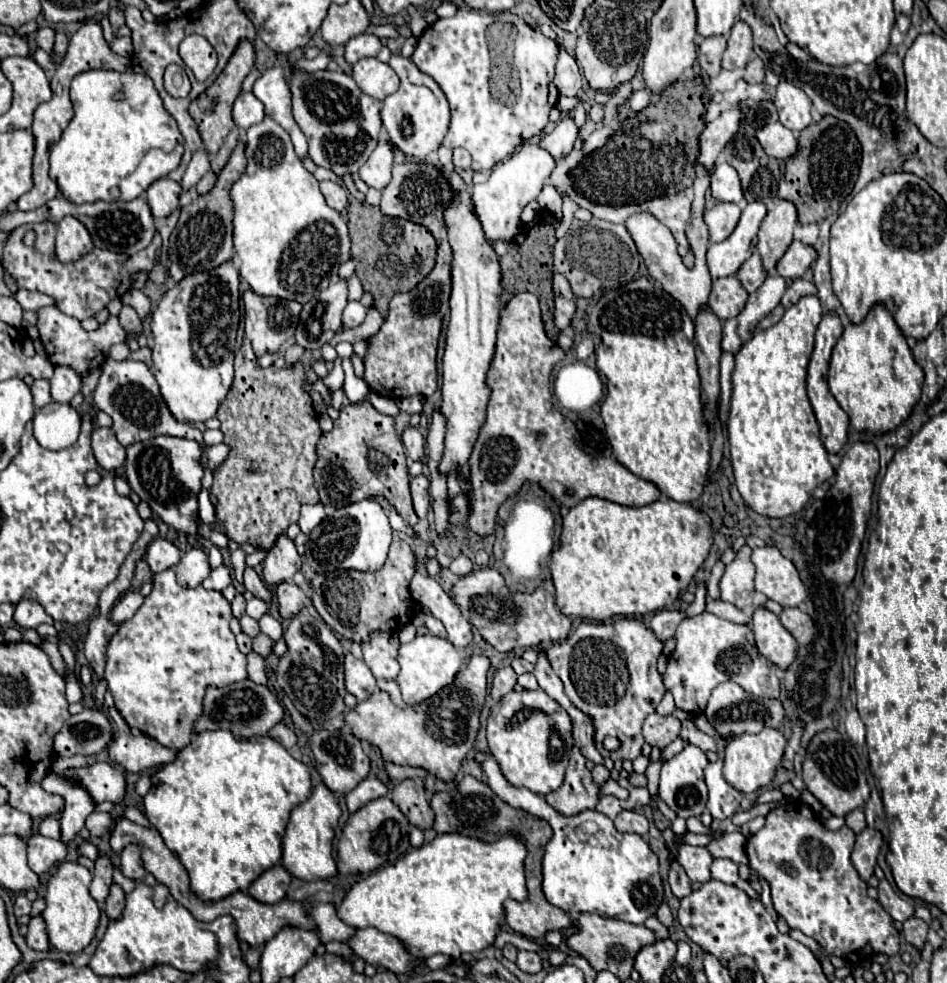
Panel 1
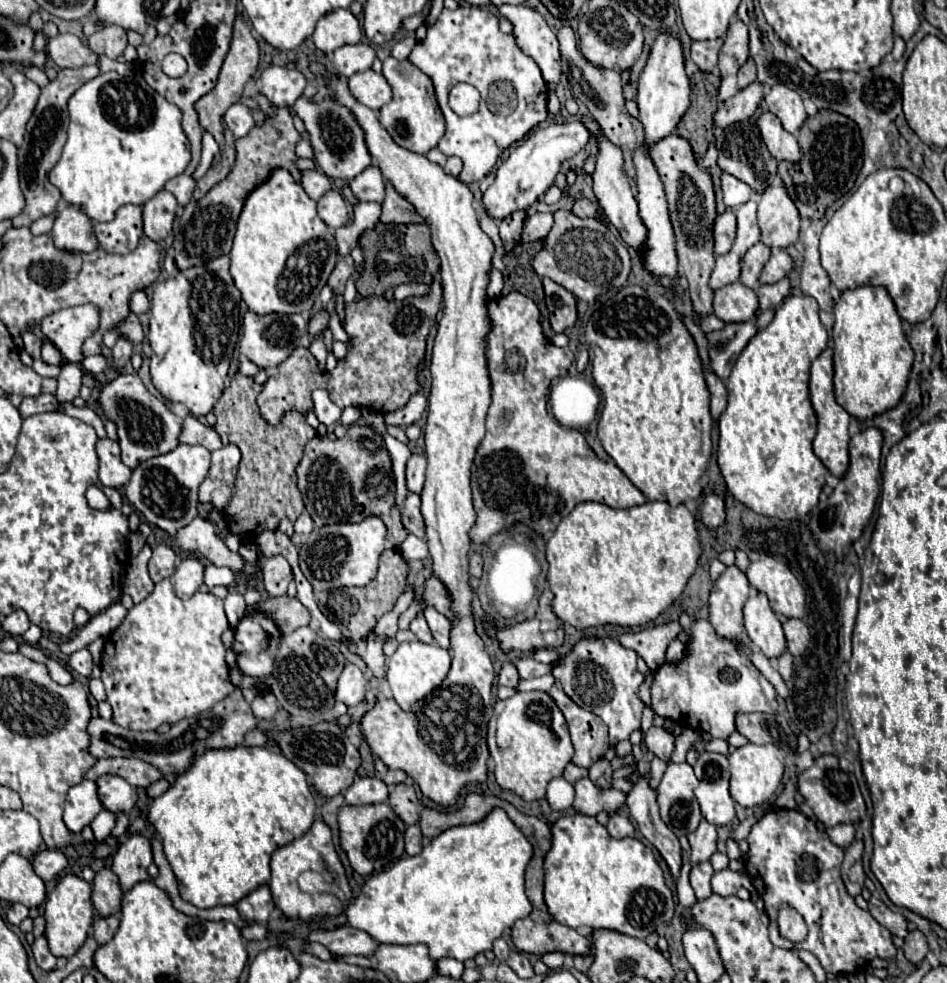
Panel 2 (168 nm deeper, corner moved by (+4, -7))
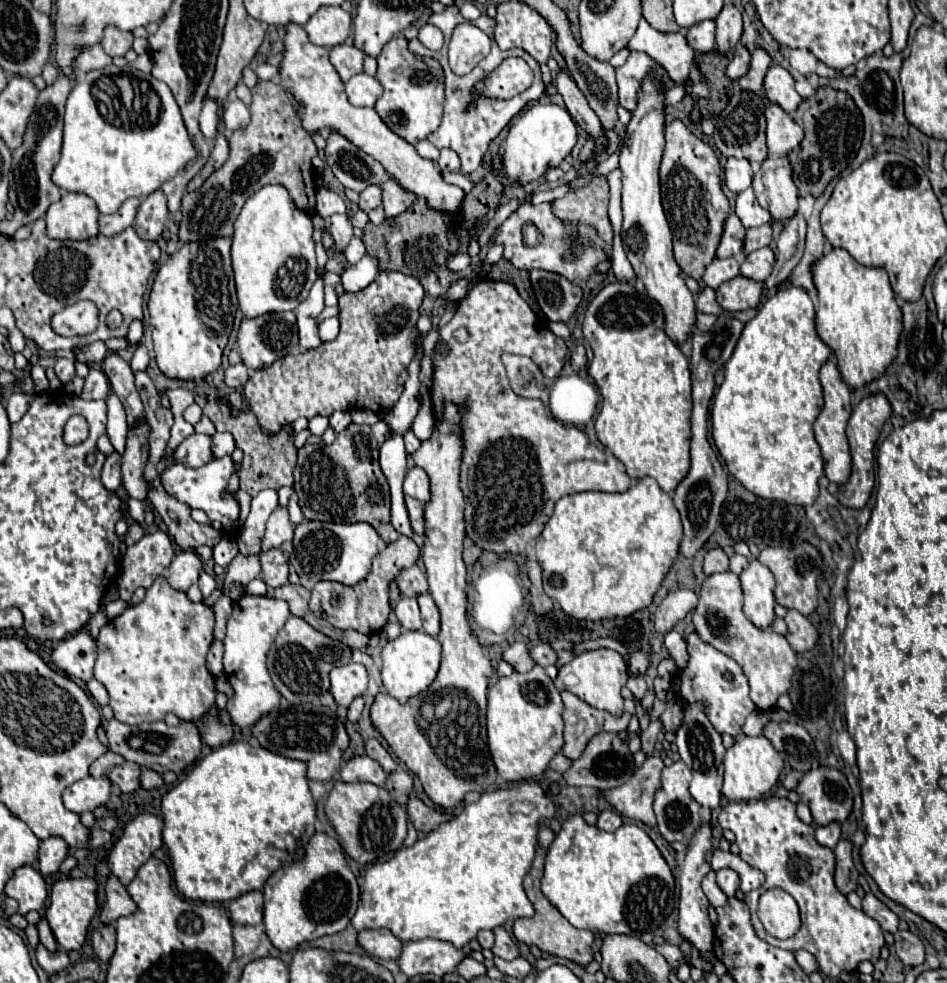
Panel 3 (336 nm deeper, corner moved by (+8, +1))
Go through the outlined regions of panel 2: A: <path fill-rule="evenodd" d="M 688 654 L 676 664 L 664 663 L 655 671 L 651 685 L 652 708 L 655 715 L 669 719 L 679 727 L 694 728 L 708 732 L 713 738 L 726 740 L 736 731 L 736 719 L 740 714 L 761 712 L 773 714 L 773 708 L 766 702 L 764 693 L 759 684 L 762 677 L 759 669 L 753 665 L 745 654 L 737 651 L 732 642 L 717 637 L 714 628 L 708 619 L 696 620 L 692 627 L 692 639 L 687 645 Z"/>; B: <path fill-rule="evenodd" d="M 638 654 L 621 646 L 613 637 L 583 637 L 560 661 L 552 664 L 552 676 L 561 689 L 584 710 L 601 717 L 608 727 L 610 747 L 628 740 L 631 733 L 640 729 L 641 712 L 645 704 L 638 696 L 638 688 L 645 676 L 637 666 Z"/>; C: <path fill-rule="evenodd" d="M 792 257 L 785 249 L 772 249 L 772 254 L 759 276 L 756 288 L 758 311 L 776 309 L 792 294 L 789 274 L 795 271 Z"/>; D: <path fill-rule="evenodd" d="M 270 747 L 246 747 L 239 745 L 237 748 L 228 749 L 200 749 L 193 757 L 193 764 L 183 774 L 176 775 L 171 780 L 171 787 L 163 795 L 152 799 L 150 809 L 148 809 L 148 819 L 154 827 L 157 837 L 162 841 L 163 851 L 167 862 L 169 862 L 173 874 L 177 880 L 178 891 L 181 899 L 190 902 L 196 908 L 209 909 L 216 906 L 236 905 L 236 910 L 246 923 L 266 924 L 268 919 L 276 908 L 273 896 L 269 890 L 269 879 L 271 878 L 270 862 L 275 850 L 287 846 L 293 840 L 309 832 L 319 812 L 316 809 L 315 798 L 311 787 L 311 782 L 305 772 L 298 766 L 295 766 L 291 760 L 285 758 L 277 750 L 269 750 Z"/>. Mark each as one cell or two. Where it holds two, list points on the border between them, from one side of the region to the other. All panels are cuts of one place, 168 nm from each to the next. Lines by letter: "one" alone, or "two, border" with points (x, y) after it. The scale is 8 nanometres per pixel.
A: one
B: one
C: two, border (788, 275), (785, 274), (772, 283), (758, 285)
D: two, border (267, 885), (259, 885), (236, 904)

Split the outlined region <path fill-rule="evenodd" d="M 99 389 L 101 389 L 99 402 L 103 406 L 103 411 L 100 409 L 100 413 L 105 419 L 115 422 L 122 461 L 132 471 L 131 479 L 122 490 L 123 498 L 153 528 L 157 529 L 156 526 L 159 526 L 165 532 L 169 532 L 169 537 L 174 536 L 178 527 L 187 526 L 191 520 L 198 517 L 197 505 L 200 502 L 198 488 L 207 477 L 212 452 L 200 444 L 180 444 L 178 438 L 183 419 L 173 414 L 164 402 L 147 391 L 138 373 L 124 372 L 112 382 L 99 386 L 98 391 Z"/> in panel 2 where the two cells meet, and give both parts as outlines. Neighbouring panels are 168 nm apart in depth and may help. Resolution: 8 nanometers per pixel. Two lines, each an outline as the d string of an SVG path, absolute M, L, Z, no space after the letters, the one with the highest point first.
M124 372L112 382L99 386L99 389L99 402L103 406L100 413L105 419L115 422L122 461L131 471L151 458L167 454L180 444L178 438L183 419L147 391L138 373Z
M179 444L167 454L151 458L132 470L131 479L122 490L123 498L153 528L159 526L169 532L169 537L174 536L178 527L187 526L198 517L198 488L207 477L211 454L200 444Z

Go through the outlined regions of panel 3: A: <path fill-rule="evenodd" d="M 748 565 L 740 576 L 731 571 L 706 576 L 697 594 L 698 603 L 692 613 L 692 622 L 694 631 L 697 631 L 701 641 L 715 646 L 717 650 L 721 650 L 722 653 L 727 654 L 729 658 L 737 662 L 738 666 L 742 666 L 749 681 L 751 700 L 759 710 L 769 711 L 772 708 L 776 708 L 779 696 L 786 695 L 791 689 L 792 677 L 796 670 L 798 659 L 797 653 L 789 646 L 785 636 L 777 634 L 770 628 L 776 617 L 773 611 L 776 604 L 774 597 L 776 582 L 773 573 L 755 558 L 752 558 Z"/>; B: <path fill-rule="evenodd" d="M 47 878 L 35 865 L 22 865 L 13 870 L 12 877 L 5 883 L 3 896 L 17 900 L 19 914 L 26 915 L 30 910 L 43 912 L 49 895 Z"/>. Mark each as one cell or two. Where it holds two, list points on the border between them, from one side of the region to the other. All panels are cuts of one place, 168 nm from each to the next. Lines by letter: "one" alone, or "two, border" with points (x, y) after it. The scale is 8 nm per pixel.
A: two, border (739, 576), (742, 612), (757, 627), (761, 629), (769, 627)
B: one

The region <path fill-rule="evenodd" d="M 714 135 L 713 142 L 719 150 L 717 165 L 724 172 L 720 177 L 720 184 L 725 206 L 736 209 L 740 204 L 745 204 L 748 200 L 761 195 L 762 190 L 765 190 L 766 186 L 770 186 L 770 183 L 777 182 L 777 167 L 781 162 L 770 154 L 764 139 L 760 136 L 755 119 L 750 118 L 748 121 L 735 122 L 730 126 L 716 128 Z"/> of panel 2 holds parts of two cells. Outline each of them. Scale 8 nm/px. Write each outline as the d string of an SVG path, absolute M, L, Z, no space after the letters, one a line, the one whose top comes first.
M750 118L748 121L735 122L730 126L716 128L714 135L713 142L719 150L717 165L724 173L732 174L735 178L749 183L756 196L761 195L762 190L765 190L766 186L770 186L770 183L777 182L777 167L781 162L770 154L764 139L760 136L755 119Z
M723 173L720 178L723 190L722 200L725 206L736 209L740 204L745 204L748 200L756 198L756 193L752 186L749 186L749 183L745 183L740 178L735 178L728 173Z

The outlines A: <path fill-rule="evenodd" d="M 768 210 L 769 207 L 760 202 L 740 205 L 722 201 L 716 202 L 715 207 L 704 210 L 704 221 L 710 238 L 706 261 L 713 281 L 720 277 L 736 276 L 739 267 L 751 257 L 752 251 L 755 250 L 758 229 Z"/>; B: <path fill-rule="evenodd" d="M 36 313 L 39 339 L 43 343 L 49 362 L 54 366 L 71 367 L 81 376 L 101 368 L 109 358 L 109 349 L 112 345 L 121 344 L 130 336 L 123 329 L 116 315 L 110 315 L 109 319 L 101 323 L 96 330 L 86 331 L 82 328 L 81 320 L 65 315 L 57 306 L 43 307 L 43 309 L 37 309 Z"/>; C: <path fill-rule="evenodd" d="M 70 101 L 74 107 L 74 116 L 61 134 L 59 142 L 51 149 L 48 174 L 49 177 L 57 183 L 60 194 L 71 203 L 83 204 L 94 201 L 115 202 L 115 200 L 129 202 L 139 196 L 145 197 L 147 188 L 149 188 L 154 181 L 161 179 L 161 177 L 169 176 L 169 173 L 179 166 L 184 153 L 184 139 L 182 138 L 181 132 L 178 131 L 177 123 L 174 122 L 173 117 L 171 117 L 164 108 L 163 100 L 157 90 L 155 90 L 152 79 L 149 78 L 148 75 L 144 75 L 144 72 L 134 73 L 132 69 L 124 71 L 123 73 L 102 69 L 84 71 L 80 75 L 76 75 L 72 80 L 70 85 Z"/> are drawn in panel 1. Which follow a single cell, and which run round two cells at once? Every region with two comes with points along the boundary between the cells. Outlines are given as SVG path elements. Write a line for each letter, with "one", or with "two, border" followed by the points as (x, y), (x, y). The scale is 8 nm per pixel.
A: two, border (743, 205), (732, 231), (724, 239), (710, 243)
B: one
C: one

